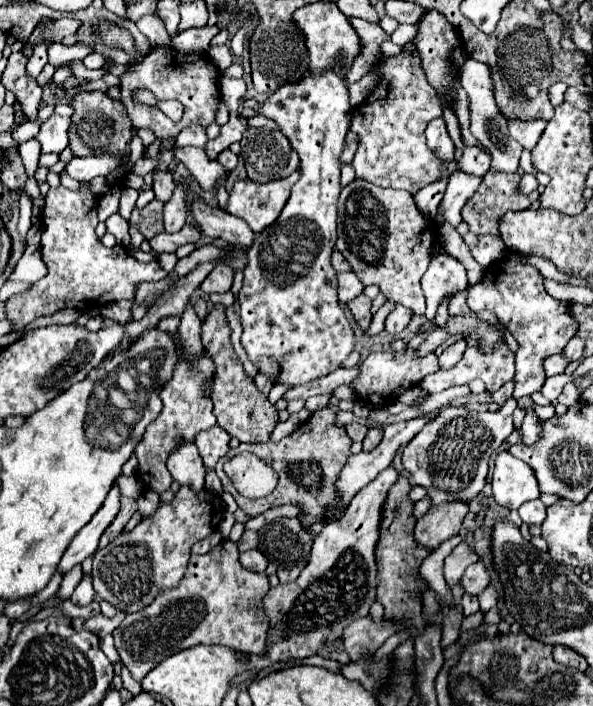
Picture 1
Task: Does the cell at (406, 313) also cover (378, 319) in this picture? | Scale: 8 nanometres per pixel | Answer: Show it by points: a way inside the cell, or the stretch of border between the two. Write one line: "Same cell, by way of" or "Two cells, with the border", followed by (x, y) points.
Two cells, with the border (385, 330), (386, 318), (388, 317), (388, 314), (396, 307), (396, 303)

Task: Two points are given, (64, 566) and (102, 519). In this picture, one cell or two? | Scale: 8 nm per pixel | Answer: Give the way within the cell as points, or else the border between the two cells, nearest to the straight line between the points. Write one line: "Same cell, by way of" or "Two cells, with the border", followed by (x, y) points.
Same cell, by way of (68, 556)

